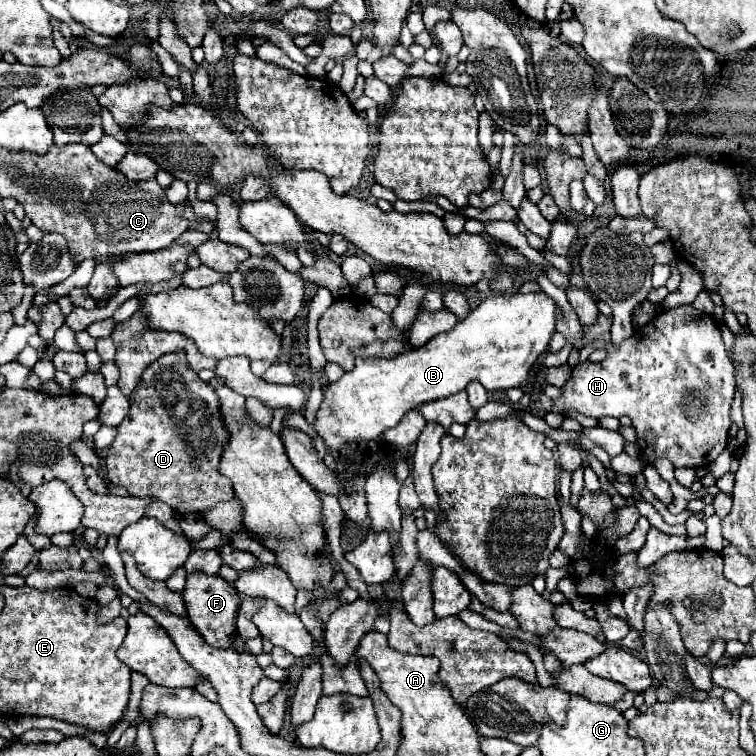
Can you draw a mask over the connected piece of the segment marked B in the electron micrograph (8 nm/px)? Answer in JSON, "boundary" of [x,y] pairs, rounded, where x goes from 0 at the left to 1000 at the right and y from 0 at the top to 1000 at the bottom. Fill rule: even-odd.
{"boundary":[[[720,385],[698,390],[648,390],[627,411],[622,411],[616,422],[606,425],[606,430],[598,438],[571,446],[556,462],[542,462],[519,475],[474,475],[468,491],[455,493],[452,501],[437,507],[437,512],[431,515],[415,567],[429,581],[437,597],[450,597],[460,586],[476,586],[479,581],[500,583],[511,567],[526,562],[537,544],[548,541],[556,533],[611,517],[627,501],[632,501],[646,517],[675,512],[693,515],[704,483],[712,478],[714,470],[722,467],[725,451],[730,448],[735,427],[743,419],[746,411]]]}

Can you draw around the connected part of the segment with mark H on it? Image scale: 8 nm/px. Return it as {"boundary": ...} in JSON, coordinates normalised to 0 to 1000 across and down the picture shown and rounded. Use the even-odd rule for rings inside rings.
{"boundary":[[[918,403],[881,409],[847,433],[828,454],[812,459],[804,451],[802,464],[804,472],[799,478],[775,478],[757,488],[741,525],[733,530],[733,546],[762,544],[778,552],[831,549],[844,573],[847,602],[857,612],[881,604],[892,618],[921,620],[939,615],[960,594],[974,499],[944,419],[937,419]],[[915,533],[923,536],[921,549],[913,544]]]}

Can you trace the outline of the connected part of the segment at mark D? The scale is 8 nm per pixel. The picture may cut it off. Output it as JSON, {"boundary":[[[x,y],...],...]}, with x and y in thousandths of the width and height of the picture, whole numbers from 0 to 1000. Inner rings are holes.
{"boundary":[[[225,467],[206,475],[190,493],[172,522],[172,541],[164,557],[153,565],[153,578],[143,591],[140,620],[143,634],[151,642],[161,642],[177,657],[204,657],[222,665],[230,676],[246,679],[270,679],[278,671],[307,663],[310,649],[307,639],[288,626],[291,604],[296,589],[304,583],[304,570],[296,562],[286,515],[267,504],[246,480],[241,467]]]}

